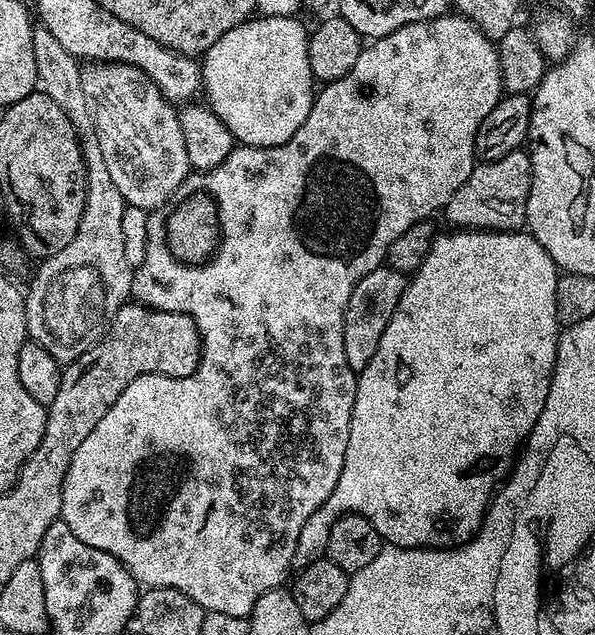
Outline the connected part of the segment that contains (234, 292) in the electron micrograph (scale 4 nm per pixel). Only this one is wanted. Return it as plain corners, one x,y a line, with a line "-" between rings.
444,16
442,18
429,18
426,22
414,22
408,26
402,26
397,28
397,32
389,32
389,36
381,36
368,41
364,45
361,56
357,56
357,64
353,64
353,68
349,68
349,72
345,72
345,76
341,76
341,80
326,83
316,93
315,103
311,106
309,116
305,116
305,124
301,124
301,128
297,128
297,132
293,132
293,136
288,142
276,146
236,145
235,149
229,152
229,156
225,156
225,160
221,160
221,164
210,171
211,186
213,186
215,194
219,196
223,226
225,226
225,240
221,240
219,256
197,260
189,268
183,270
181,266
171,262
169,254
165,252
163,240
161,240
163,238
163,230
161,230
163,228
163,218
161,216
165,216
165,206
160,206
158,210
152,210
148,213
149,236
145,240
145,260
141,260
141,264
134,267
131,279
131,298
138,300
142,305
149,307
150,310
164,310
165,312
189,316
197,324
199,336
203,340
203,348
197,368
187,378
167,378
163,374
137,376
137,380
133,380
133,384
129,384
129,388
125,388
125,392
121,392
121,396
117,396
113,408
109,408
109,412
105,412
105,416
101,416
101,420
97,420
97,428
93,428
93,432
89,432
89,436
85,436
85,441
77,447
77,452
73,452
73,460
69,464
69,472
65,472
63,491
61,492
61,508
63,509
61,521
69,524
69,532
73,532
73,536
77,536
77,540
85,540
85,544
89,544
89,548
101,548
101,552
109,552
135,577
140,587
173,588
177,592
183,592
185,596
189,596
189,600
201,604
201,608
205,612
212,610
213,612
225,612
228,616
247,618
253,604
257,604
257,600
261,600
261,596
265,592
278,590
288,581
293,570
291,561
297,548
297,535
301,533
305,520
309,520
309,516
313,516
313,512
317,512
317,508
321,508
321,504
325,504
325,500
329,498
329,492
333,492
333,488
337,486
337,480
341,476
341,468
345,464
345,448
349,448
349,424
353,416
355,383
357,381
357,371
349,368
349,360
345,360
343,317
345,316
345,308
349,304
349,296
353,292
353,288
357,288
357,284
365,276
369,276
369,272
373,272
386,263
389,244
393,244
393,240
397,240
397,236
401,236
401,232
405,232
405,228
413,228
413,224
428,221
432,216
435,216
431,214
437,213
438,210
440,213
446,207
447,201
453,196
453,192
457,192
457,188
461,188
461,184
465,184
465,180
469,180
469,176
475,171
477,165
477,155
475,153
477,128
481,128
481,120
485,120
485,116
489,116
489,112
493,112
493,108
499,103
504,93
496,43
484,36
479,31
479,27
474,26
468,18

